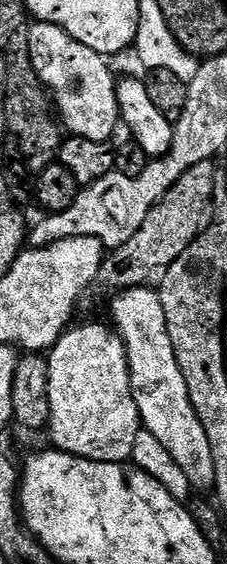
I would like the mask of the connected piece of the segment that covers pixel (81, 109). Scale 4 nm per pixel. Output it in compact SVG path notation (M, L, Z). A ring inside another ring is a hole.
M37 21L30 24L28 53L32 57L32 65L36 69L40 81L50 92L57 118L63 128L76 139L87 139L97 143L110 141L114 135L114 130L120 127L120 116L118 114L116 75L110 72L110 67L106 64L109 62L92 49L88 49L88 45L80 45L80 41L76 41L76 37L68 37L68 33L64 33L64 29L60 29L60 25Z

